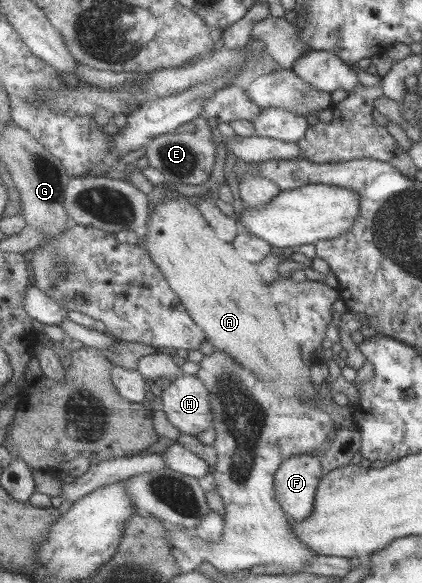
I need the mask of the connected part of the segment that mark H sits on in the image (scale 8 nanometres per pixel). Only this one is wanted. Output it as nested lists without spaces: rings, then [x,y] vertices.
[[[180,374],[161,394],[163,411],[182,433],[199,435],[214,426],[210,392],[198,375]]]

